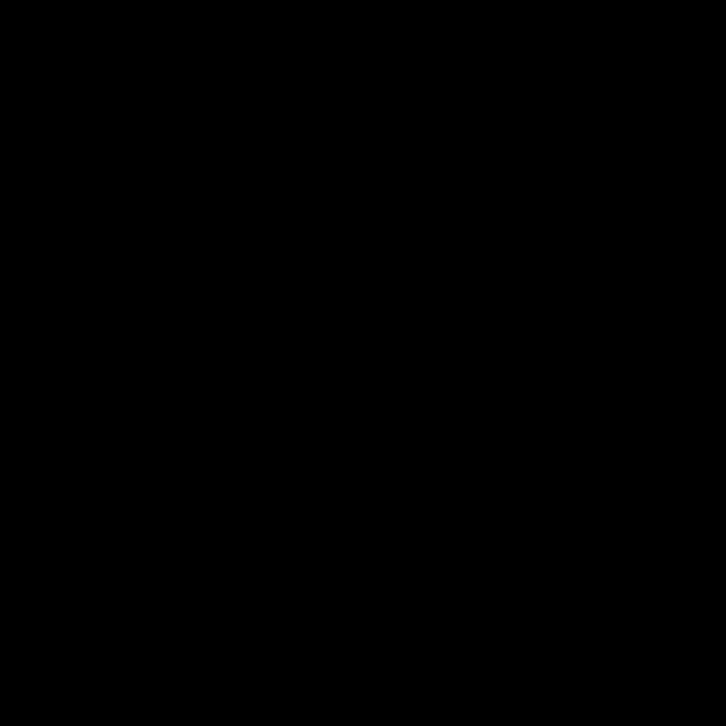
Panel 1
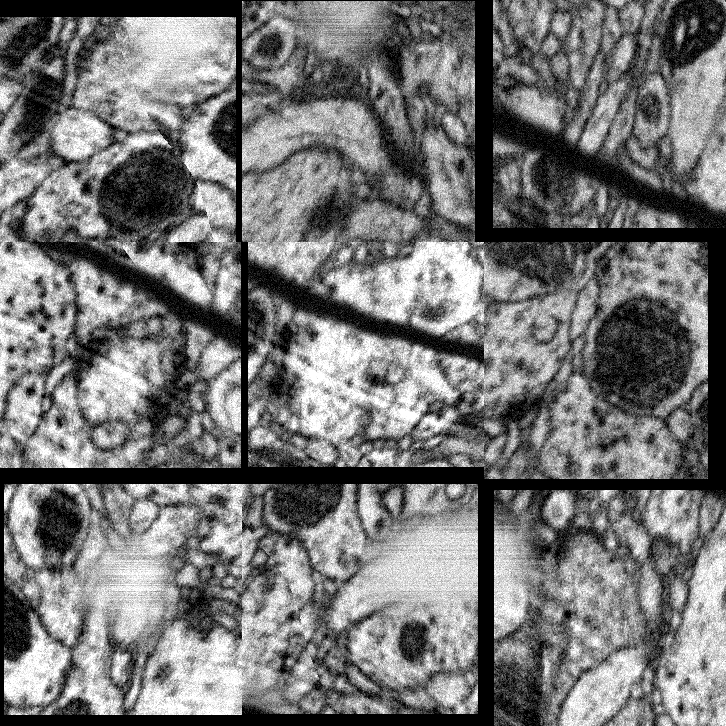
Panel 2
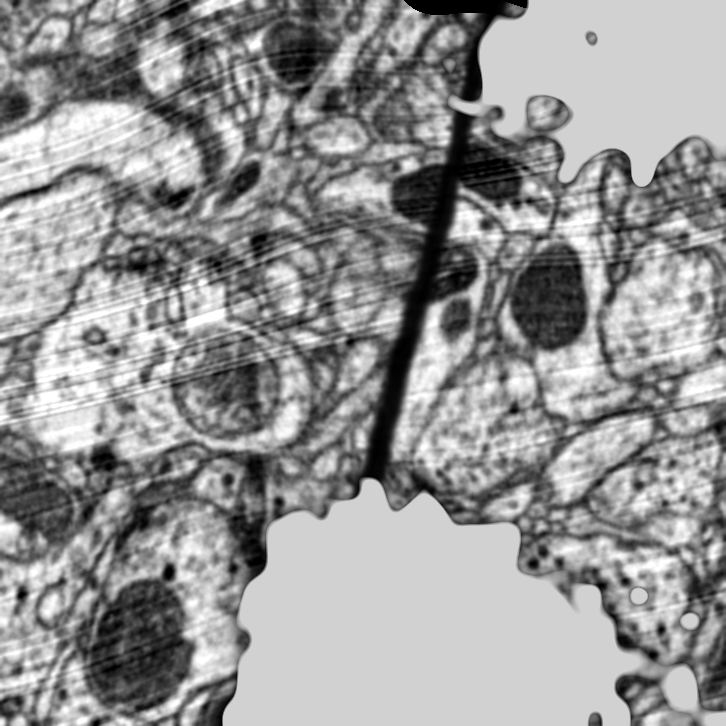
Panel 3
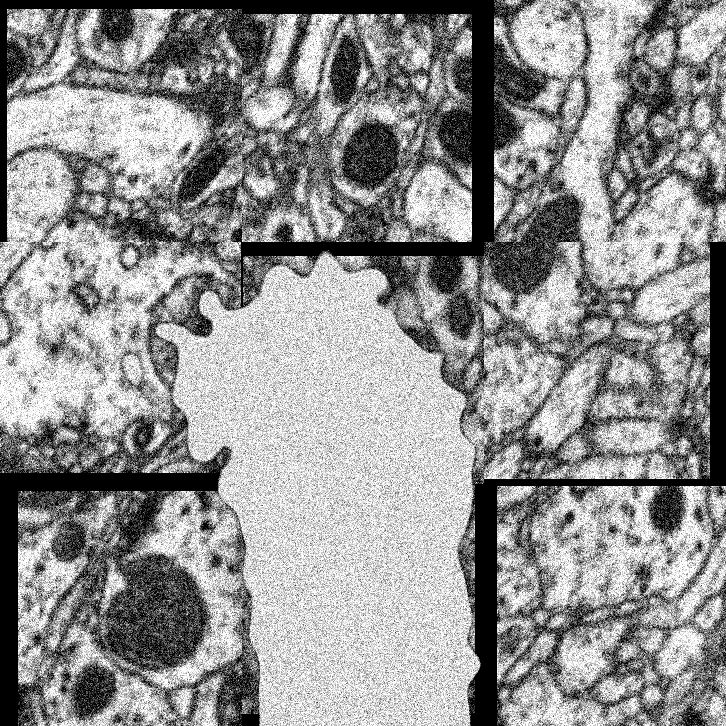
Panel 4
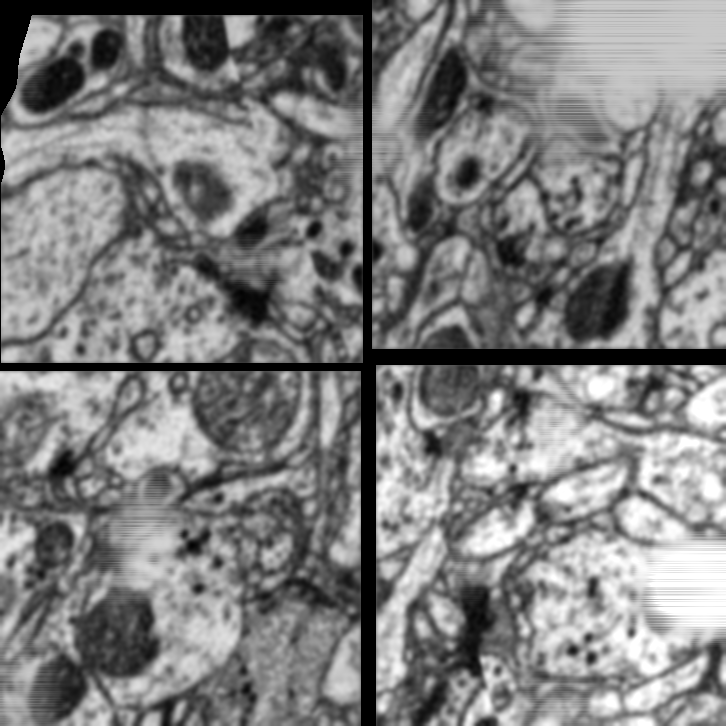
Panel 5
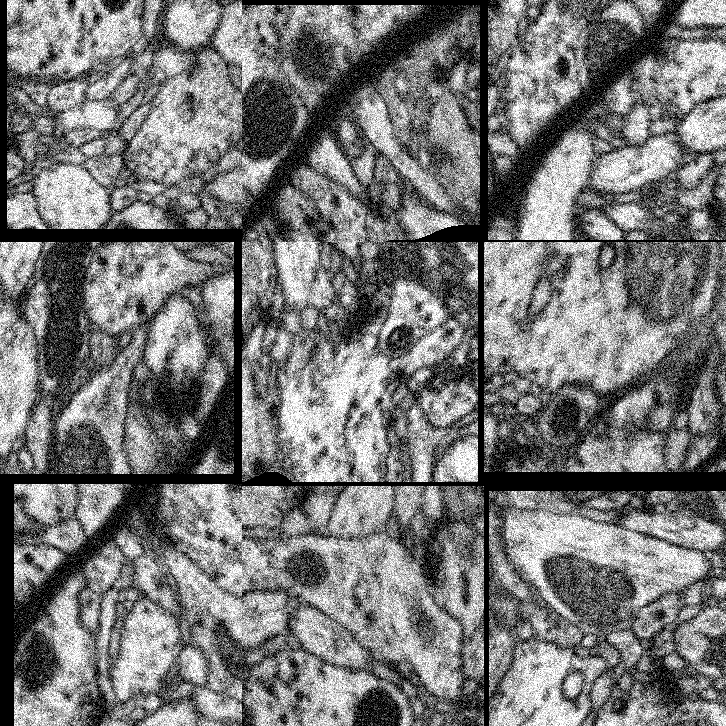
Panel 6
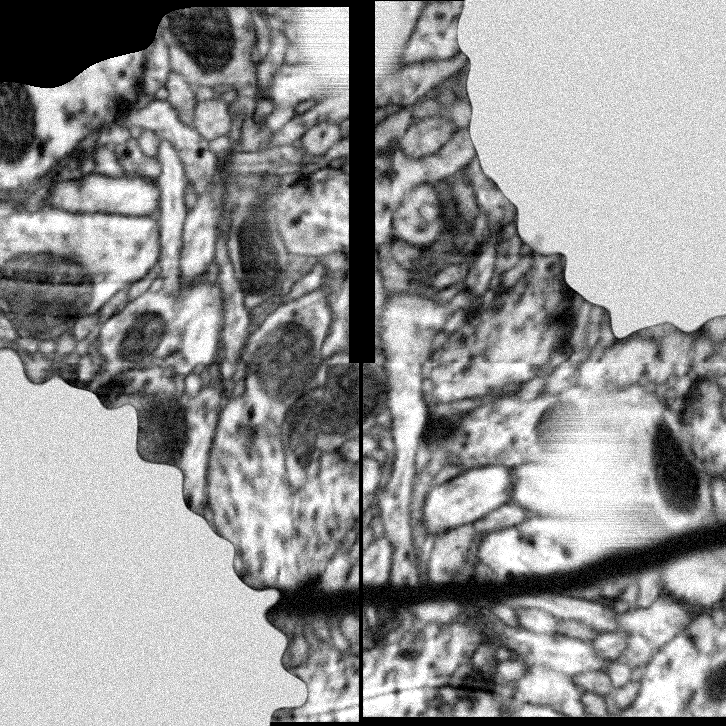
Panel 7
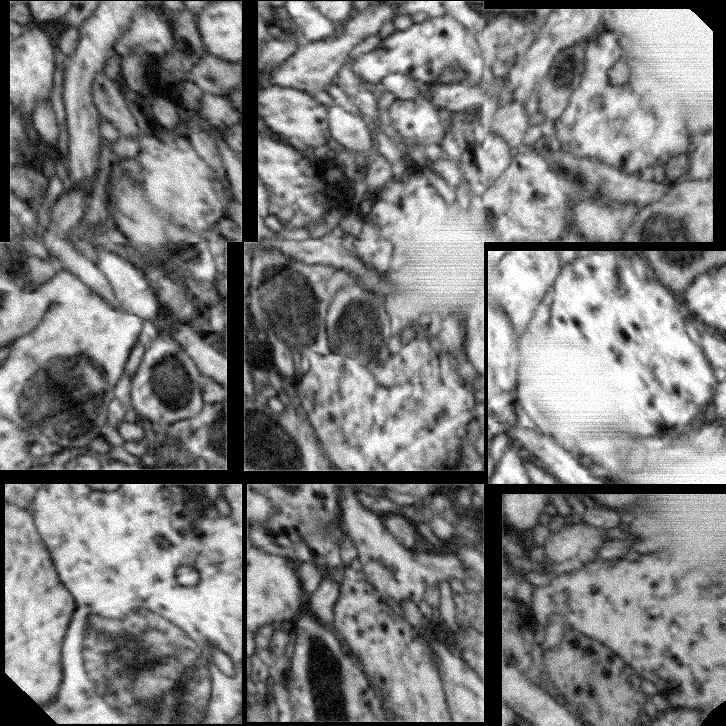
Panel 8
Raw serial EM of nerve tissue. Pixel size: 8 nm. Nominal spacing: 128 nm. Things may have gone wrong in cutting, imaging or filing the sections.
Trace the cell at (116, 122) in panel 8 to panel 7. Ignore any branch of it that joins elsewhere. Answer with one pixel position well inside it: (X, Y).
(324, 135)

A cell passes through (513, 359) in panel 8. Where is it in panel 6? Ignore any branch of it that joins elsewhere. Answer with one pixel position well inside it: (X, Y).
(246, 620)

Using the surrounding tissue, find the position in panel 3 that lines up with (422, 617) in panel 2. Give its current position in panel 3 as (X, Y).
(672, 469)

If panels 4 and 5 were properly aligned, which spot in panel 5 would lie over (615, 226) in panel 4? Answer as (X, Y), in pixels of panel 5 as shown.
(671, 292)

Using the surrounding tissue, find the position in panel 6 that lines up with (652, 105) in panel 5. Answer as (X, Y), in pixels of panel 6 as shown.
(72, 495)

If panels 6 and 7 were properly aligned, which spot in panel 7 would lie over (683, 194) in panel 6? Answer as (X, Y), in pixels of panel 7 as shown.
(442, 569)

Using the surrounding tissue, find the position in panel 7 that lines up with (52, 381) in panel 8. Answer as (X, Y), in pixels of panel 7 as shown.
(49, 272)

